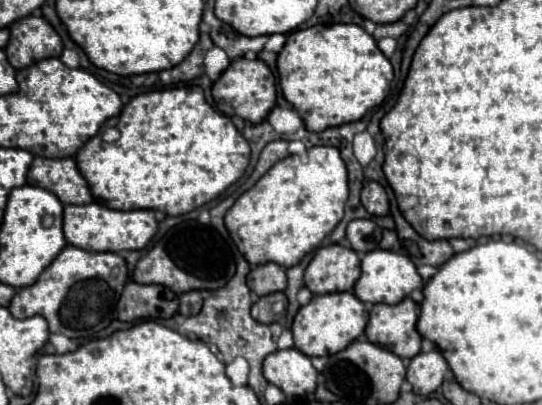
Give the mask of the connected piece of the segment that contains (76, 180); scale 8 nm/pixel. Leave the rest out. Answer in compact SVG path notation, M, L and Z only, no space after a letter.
M34 157L32 167L28 171L28 185L36 185L52 191L64 205L86 205L92 203L94 197L82 173L76 167L72 157L68 159L48 159Z

